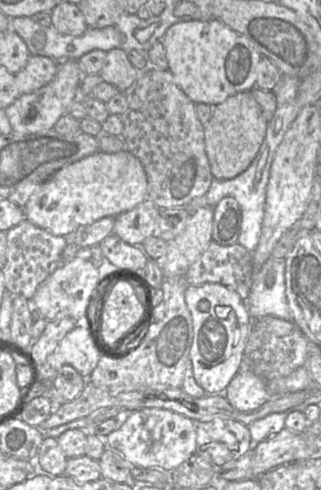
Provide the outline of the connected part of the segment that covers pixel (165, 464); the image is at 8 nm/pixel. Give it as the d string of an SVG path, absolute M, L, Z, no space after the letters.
M141 409L115 419L119 421L120 428L101 438L106 448L118 452L130 467L158 468L170 473L195 454L197 423L183 415L166 409Z

